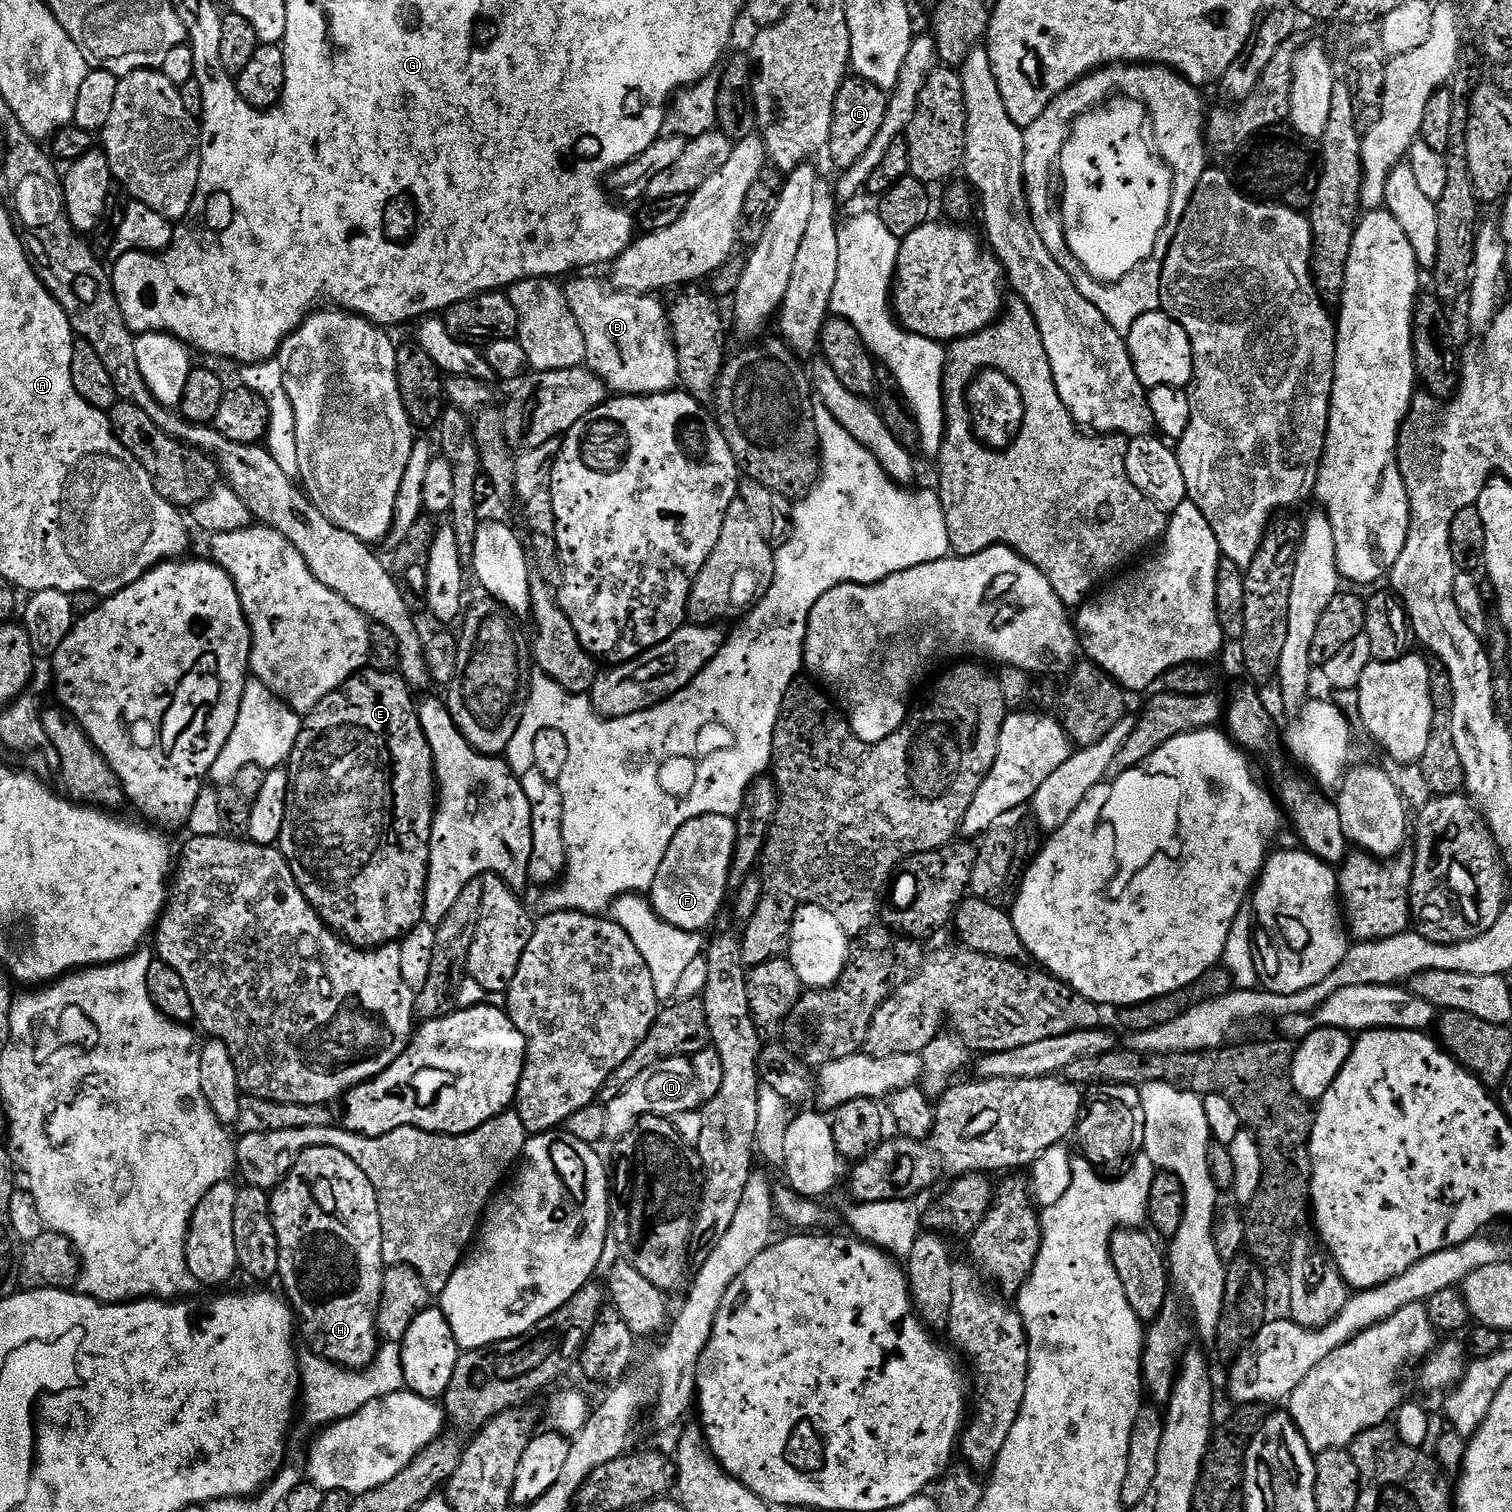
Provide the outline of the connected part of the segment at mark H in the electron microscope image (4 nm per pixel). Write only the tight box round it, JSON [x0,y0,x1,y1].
[271,1148,386,1370]

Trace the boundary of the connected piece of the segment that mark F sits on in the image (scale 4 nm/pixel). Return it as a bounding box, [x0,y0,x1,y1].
[650,816,736,933]

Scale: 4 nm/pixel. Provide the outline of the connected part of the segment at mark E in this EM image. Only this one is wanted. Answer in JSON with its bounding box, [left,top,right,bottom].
[278,667,438,950]

